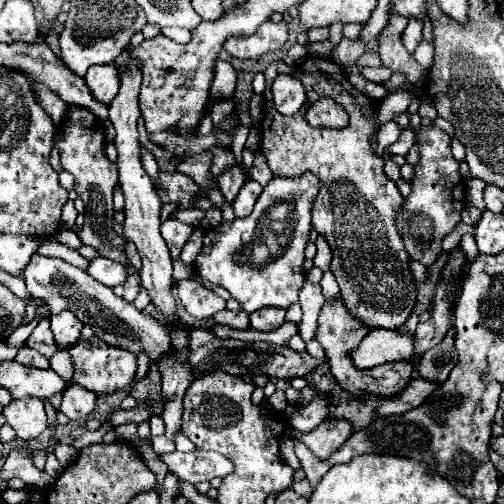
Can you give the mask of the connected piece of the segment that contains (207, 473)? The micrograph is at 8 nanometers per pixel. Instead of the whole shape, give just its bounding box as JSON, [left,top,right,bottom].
[162,452,232,484]

